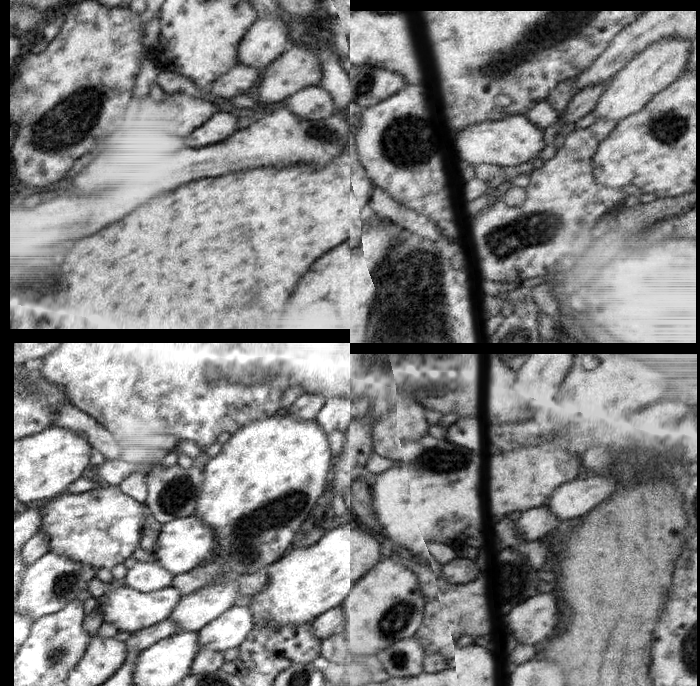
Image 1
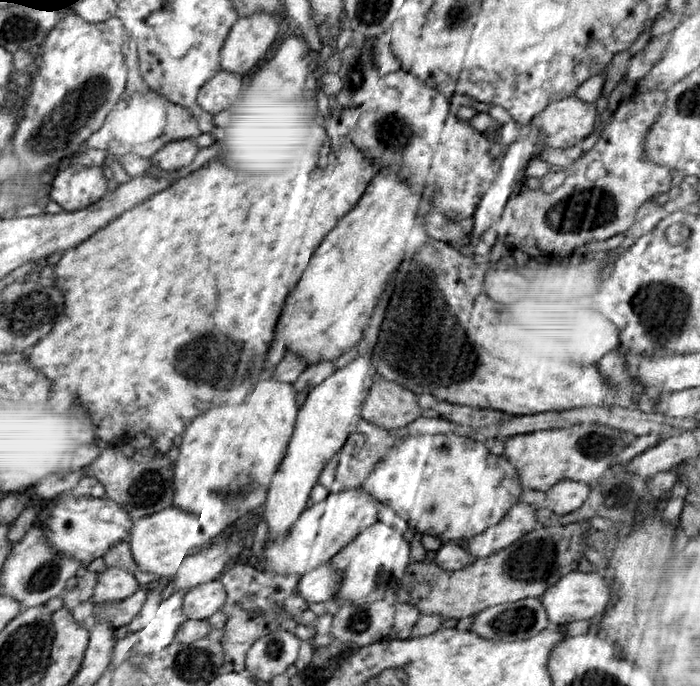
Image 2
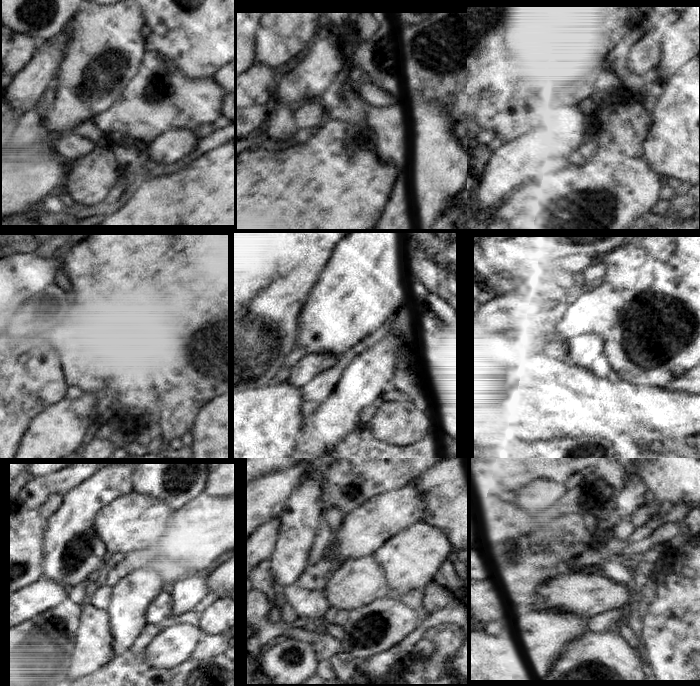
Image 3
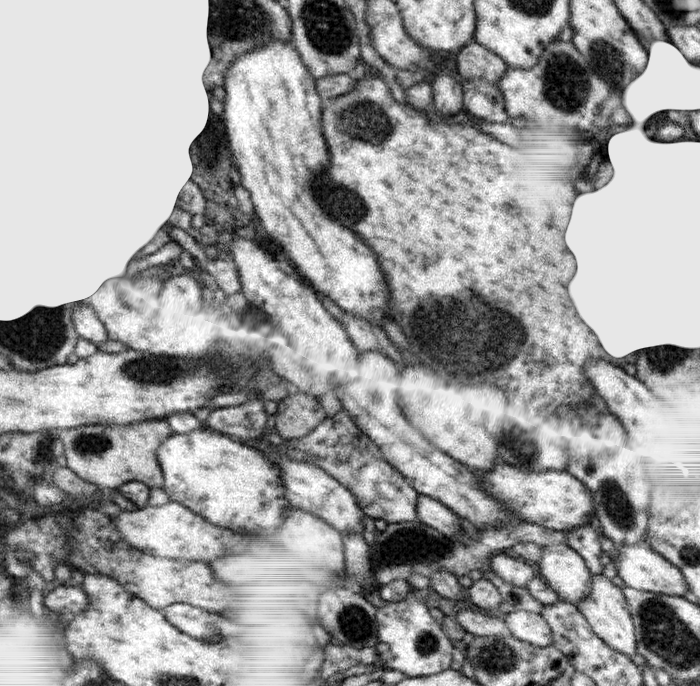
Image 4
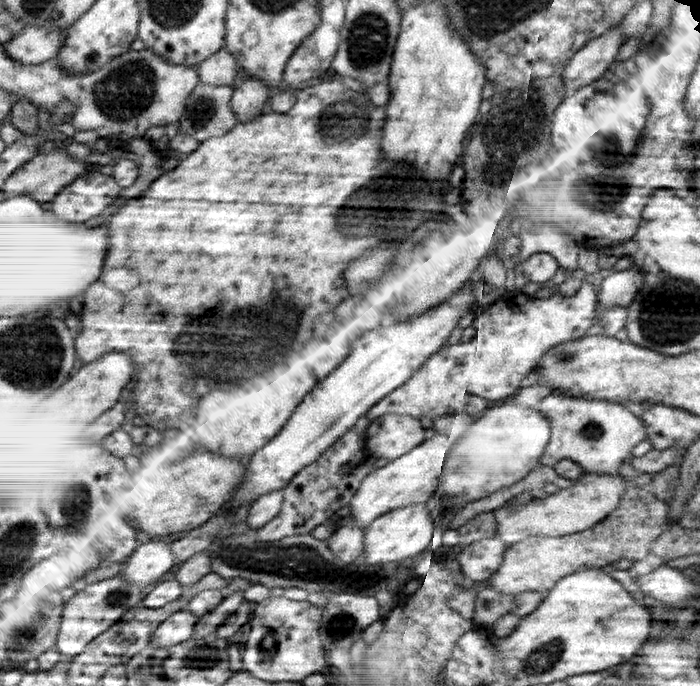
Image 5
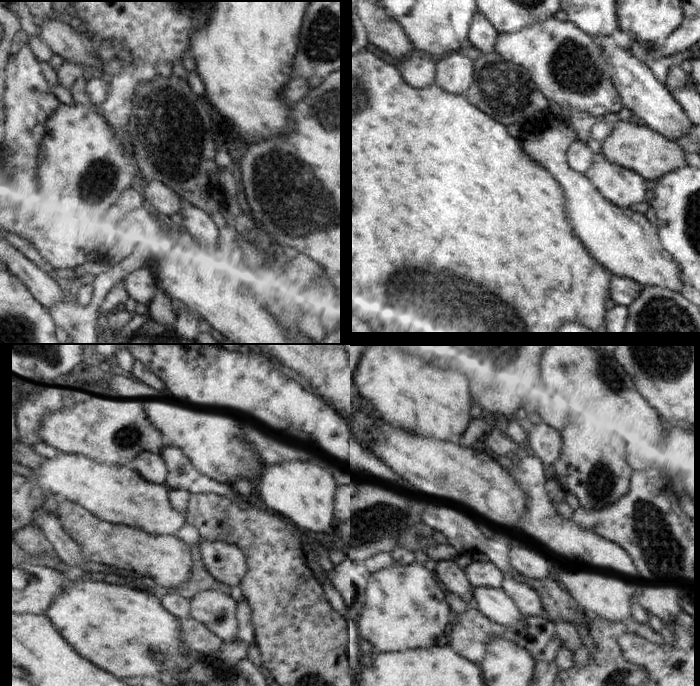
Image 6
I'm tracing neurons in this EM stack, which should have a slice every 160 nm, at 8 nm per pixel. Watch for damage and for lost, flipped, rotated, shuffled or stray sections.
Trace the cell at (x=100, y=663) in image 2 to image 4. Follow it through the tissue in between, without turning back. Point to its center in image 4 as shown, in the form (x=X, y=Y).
(x=566, y=575)

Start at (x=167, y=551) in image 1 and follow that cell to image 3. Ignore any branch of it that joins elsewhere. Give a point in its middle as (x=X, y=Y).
(x=204, y=528)

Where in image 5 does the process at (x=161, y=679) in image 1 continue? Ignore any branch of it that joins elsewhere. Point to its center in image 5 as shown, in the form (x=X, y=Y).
(x=178, y=627)

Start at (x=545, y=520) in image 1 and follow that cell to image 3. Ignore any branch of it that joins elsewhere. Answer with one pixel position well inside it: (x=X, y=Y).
(x=541, y=494)

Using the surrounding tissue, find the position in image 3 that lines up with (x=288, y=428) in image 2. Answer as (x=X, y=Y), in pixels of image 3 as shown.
(x=285, y=448)

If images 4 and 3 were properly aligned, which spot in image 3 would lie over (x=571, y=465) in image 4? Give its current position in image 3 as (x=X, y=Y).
(x=140, y=480)

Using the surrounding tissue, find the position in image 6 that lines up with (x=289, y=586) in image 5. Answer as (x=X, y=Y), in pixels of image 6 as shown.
(x=402, y=561)

